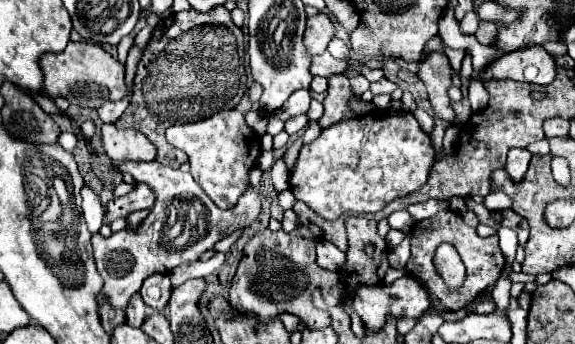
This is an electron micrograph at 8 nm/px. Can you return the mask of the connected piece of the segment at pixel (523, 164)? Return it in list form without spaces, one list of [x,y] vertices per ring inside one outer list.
[[[514,148],[508,152],[505,172],[509,172],[509,178],[513,182],[517,182],[525,176],[529,160],[531,160],[531,153],[526,149]]]

